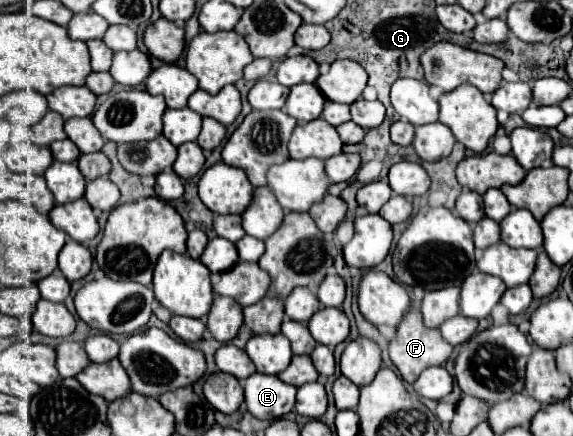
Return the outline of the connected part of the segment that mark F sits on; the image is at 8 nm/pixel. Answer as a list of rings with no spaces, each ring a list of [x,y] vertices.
[[[410,306],[410,310],[404,314],[402,322],[398,324],[394,340],[390,340],[390,344],[388,344],[388,352],[390,352],[390,360],[400,370],[402,378],[406,382],[416,382],[416,378],[420,376],[420,372],[426,370],[428,366],[444,366],[445,368],[444,362],[452,354],[452,348],[450,348],[448,342],[442,340],[438,328],[426,328],[424,326],[420,308],[418,306]]]

